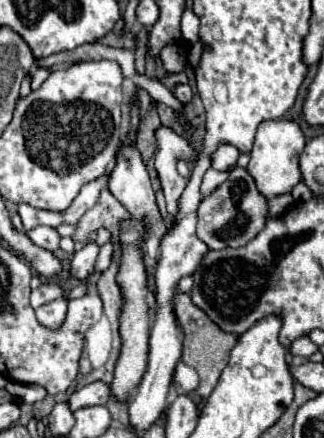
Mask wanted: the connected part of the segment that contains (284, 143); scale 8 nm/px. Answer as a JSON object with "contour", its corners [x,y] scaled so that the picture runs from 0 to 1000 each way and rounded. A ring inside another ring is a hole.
{"contour":[[[849,272],[849,276],[818,276],[799,285],[762,390],[769,390],[769,400],[781,400],[793,432],[806,436],[806,445],[818,445],[818,454],[843,454],[855,445],[898,441],[898,432],[929,413],[923,354],[929,354],[935,336],[941,336],[941,313],[910,276]]]}

